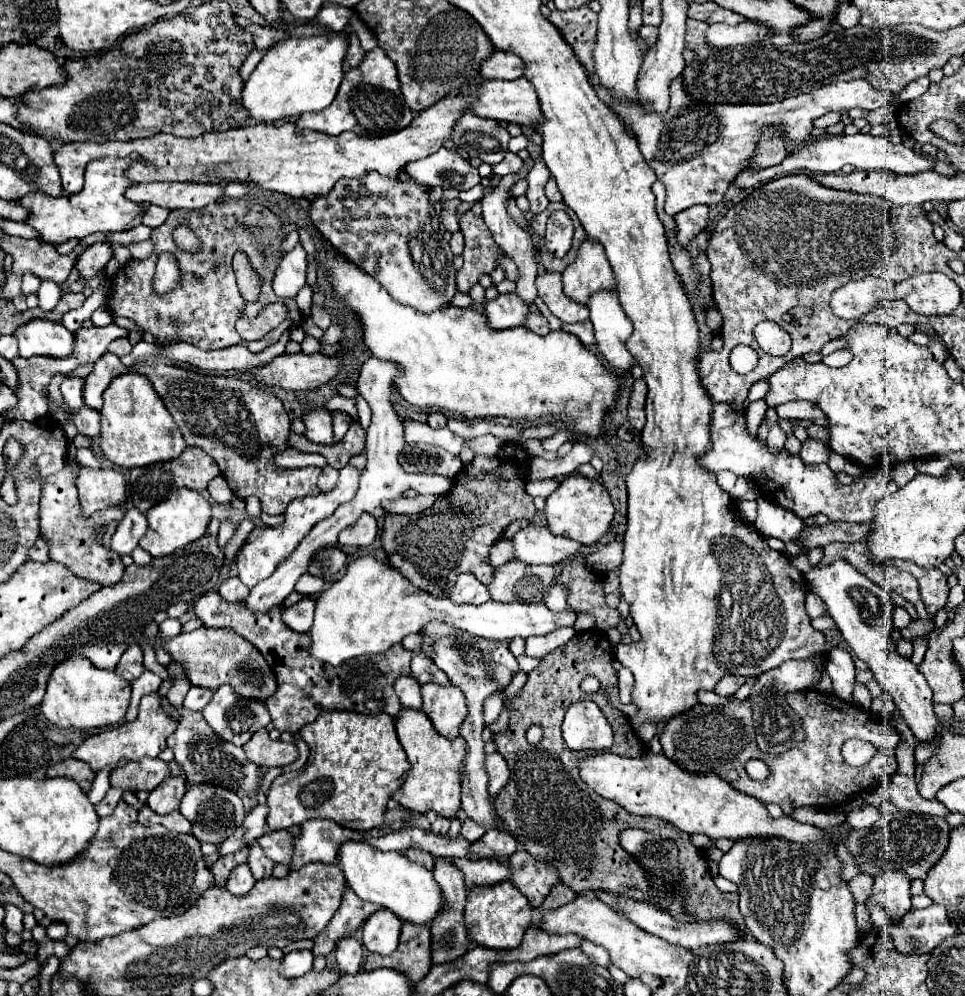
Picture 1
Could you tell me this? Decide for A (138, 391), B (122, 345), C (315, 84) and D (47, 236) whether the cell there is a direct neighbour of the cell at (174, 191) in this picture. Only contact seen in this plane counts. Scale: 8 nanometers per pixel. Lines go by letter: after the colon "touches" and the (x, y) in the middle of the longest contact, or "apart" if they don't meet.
A: apart
B: apart
C: apart
D: touches (129, 199)

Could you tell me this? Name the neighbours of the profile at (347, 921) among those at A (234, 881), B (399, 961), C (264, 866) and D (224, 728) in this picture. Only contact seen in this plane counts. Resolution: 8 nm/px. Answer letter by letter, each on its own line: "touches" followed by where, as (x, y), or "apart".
A: apart
B: apart
C: apart
D: apart

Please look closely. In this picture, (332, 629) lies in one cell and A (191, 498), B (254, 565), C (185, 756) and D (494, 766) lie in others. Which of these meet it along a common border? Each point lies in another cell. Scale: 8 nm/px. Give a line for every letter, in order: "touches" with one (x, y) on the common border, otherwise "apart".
A: apart
B: apart
C: apart
D: apart

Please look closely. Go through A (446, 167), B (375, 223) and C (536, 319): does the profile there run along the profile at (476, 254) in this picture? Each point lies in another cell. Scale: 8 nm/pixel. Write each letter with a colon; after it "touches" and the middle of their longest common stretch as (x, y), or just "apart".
A: apart
B: touches (455, 281)
C: apart

